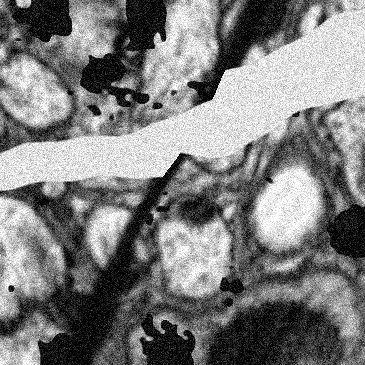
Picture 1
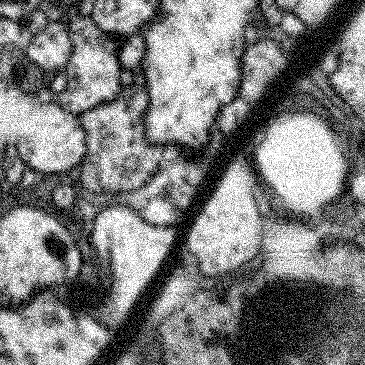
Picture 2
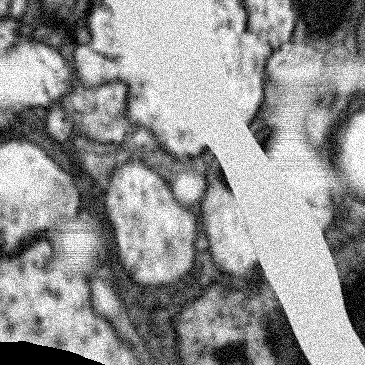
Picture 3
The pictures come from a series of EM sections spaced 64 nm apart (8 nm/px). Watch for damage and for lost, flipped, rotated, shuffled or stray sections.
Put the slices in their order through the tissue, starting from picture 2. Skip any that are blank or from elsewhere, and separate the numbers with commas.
2, 1, 3

